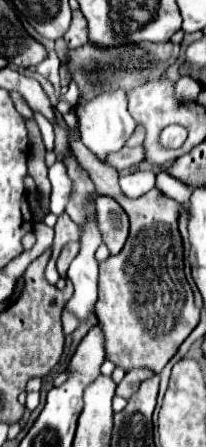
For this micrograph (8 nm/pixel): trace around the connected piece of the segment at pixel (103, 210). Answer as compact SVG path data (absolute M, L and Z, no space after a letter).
M98 196L96 216L98 216L98 230L102 234L102 240L108 244L110 254L118 254L128 238L128 214L114 198Z

